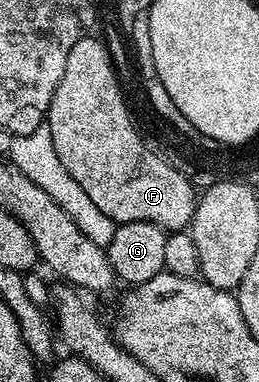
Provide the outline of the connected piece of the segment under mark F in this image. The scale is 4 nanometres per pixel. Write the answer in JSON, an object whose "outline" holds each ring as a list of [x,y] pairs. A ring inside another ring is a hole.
{"outline":[[[92,34],[82,36],[75,46],[71,46],[63,78],[59,78],[59,86],[55,86],[55,94],[51,98],[47,123],[51,130],[51,142],[55,142],[55,154],[59,154],[59,162],[67,166],[67,174],[71,174],[71,178],[83,186],[83,194],[87,194],[87,198],[91,198],[91,202],[95,202],[95,206],[107,214],[107,218],[117,224],[151,222],[169,232],[179,232],[192,225],[199,199],[198,193],[193,193],[193,180],[169,166],[164,155],[154,152],[143,139],[118,80],[110,49]]]}

